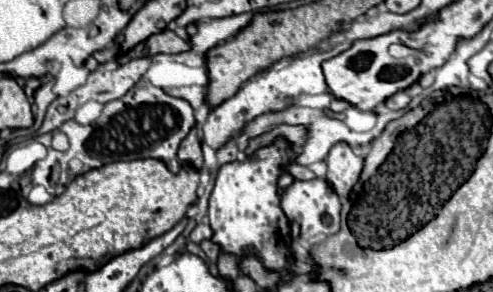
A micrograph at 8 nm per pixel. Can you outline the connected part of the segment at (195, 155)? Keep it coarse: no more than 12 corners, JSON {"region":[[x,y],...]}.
{"region":[[197,130],[183,138],[179,162],[195,168],[203,166]]}

